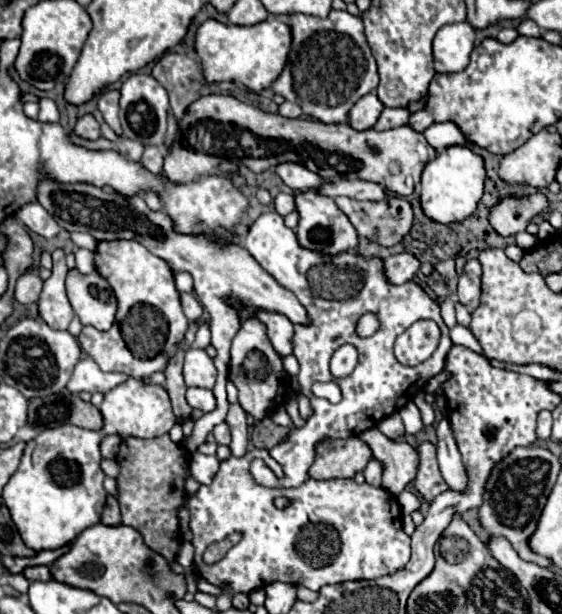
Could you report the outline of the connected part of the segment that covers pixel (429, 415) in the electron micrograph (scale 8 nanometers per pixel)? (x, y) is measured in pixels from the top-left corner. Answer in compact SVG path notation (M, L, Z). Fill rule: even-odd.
M418 392L414 396L414 404L420 410L423 425L431 425L435 421L435 413L433 407L424 400L424 396L426 396L426 392Z

